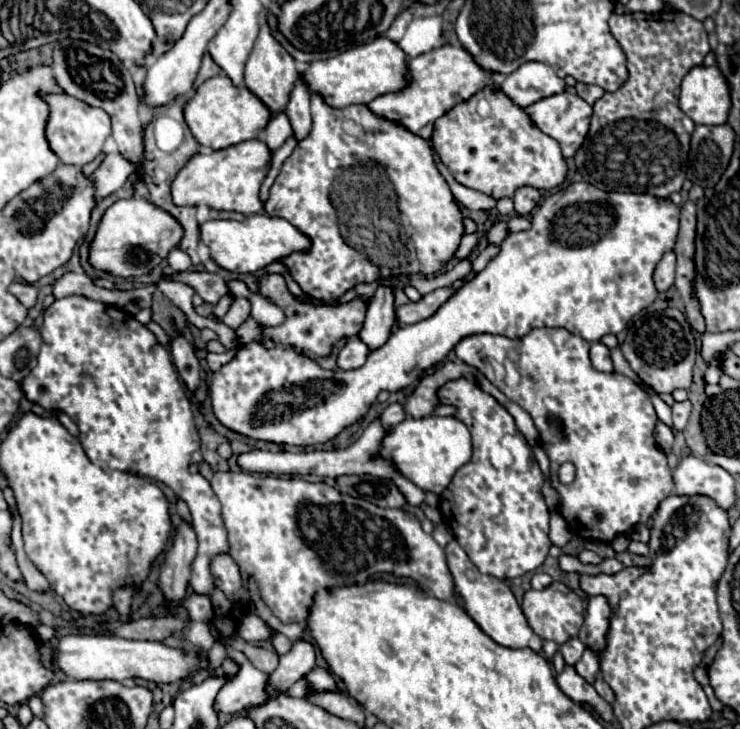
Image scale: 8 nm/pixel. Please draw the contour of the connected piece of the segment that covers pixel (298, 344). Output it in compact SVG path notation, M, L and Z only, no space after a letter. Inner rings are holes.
M270 274L266 278L260 278L258 282L260 282L262 296L286 312L286 322L282 326L264 328L264 332L262 332L262 336L270 338L272 342L282 342L282 344L292 346L302 352L308 350L308 352L314 352L316 356L326 356L326 354L330 354L330 348L336 340L340 340L344 336L356 336L362 328L364 314L366 314L366 302L360 298L356 298L348 304L340 304L340 306L304 304L304 302L294 300L294 296L288 292L280 274Z

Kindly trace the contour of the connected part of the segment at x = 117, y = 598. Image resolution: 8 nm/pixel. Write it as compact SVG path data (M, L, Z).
M120 588L114 592L114 608L120 614L122 620L130 618L130 606L134 600L134 590L132 588Z

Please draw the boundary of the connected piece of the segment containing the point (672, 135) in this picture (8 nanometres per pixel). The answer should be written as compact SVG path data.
M658 12L658 14L612 14L610 32L620 42L626 58L630 78L616 92L606 92L596 104L590 122L588 138L582 148L576 152L576 168L586 178L584 182L606 190L606 192L636 192L636 194L652 194L658 198L668 198L672 192L680 192L686 180L686 162L690 136L694 132L694 122L680 110L680 82L684 74L702 64L704 56L710 52L708 34L700 20L680 14L680 12Z

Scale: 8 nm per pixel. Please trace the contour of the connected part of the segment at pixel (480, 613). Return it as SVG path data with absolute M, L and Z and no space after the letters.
M456 540L446 544L444 550L446 550L446 558L448 558L448 568L450 568L452 576L454 576L456 592L458 592L458 596L464 598L466 612L474 618L474 622L494 642L498 642L502 646L508 646L508 648L530 648L534 652L540 652L542 650L542 640L528 626L528 622L526 622L526 618L524 618L524 614L520 610L520 604L516 602L512 590L498 578L492 578L488 574L482 576Z

